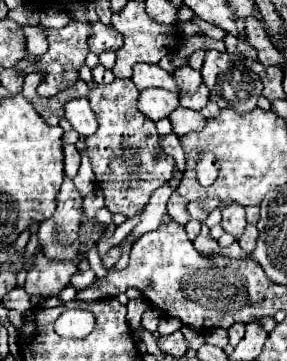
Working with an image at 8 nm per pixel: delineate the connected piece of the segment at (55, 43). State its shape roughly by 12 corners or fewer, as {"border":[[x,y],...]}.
{"border":[[72,20],[46,30],[50,48],[38,60],[46,78],[40,98],[78,80],[92,28]]}

